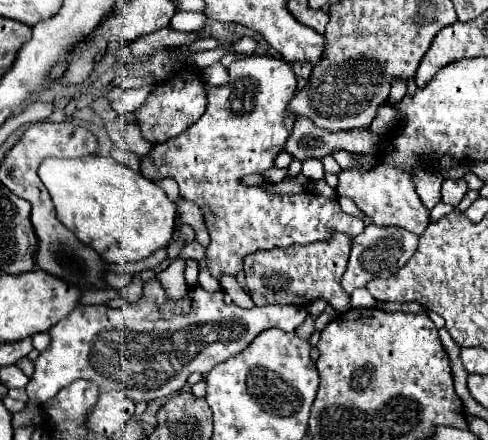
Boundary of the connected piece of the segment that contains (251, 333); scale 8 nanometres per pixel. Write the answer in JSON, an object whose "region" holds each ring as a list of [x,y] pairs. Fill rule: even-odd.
{"region":[[[154,277],[144,285],[142,299],[130,303],[124,309],[114,309],[106,305],[78,305],[64,321],[56,323],[48,331],[50,345],[44,353],[40,353],[36,361],[32,361],[34,375],[26,385],[26,393],[30,399],[36,399],[38,405],[44,405],[62,387],[84,377],[96,381],[102,387],[102,391],[126,393],[128,397],[132,397],[134,403],[152,401],[158,397],[170,397],[186,385],[190,373],[198,371],[202,375],[208,375],[218,363],[226,361],[228,357],[234,357],[236,353],[242,353],[262,331],[272,327],[278,327],[282,331],[294,331],[308,317],[308,311],[296,305],[264,305],[264,307],[242,309],[236,305],[226,305],[223,300],[222,290],[210,295],[196,285],[194,289],[190,287],[184,299],[172,301],[164,297],[164,289]]]}

